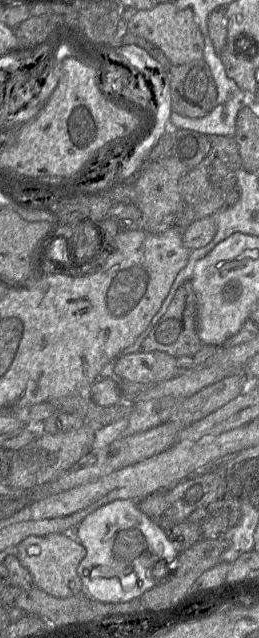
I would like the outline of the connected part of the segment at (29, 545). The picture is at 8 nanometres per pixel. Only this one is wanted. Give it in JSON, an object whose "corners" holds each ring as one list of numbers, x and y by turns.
{"corners":[[75,531,74,534,30,536,16,547,17,558,32,575,34,586,57,598,71,597,83,590,77,568,86,556,86,549,75,537]]}

